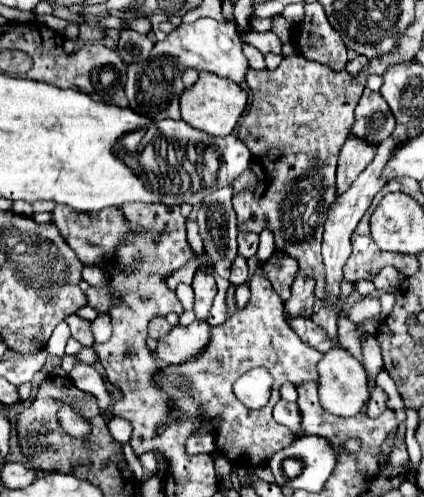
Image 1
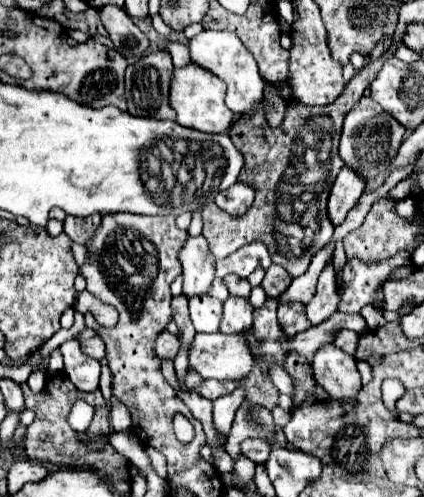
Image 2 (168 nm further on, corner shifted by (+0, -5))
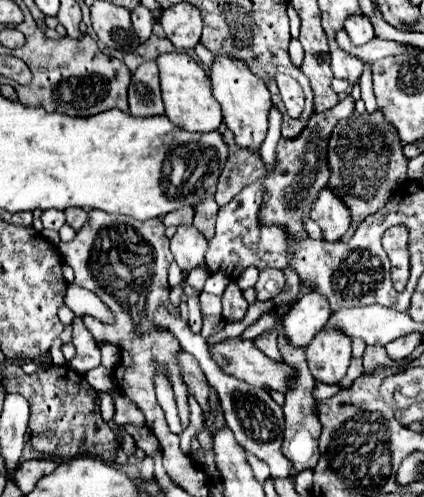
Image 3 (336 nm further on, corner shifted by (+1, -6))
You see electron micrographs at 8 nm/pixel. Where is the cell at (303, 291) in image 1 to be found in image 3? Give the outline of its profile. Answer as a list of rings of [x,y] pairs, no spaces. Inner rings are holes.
[[[284,332],[278,336],[278,346],[282,352],[284,362],[296,366],[296,382],[294,388],[286,392],[286,404],[284,404],[284,418],[286,418],[286,432],[284,432],[284,442],[282,442],[282,454],[292,462],[292,478],[298,476],[304,470],[312,470],[316,466],[316,460],[320,456],[318,450],[318,436],[320,436],[320,420],[316,416],[316,400],[312,398],[312,388],[314,388],[314,378],[308,372],[306,366],[306,354],[304,348],[294,348],[288,344],[284,338]]]

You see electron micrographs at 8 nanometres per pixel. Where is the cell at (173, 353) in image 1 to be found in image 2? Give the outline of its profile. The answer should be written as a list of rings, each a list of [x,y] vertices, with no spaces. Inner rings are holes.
[[[197,333],[189,351],[189,371],[199,373],[203,379],[243,379],[253,365],[251,351],[247,341],[241,335],[225,335],[225,333]]]

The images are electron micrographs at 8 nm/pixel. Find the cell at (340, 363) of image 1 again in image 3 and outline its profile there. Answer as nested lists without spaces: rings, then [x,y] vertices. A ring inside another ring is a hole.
[[[322,328],[306,346],[306,362],[316,380],[336,384],[344,378],[352,358],[352,338],[344,332],[326,332]]]

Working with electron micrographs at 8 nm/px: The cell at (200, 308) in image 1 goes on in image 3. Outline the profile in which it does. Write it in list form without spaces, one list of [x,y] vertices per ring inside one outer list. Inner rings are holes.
[[[178,226],[176,234],[170,240],[170,250],[174,254],[174,260],[184,272],[204,262],[206,248],[208,242],[196,226]]]

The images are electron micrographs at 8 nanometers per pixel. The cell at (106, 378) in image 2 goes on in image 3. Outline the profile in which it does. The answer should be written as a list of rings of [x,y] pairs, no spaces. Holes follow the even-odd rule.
[[[106,393],[99,395],[101,416],[104,421],[110,422],[115,414],[115,406],[112,396]]]

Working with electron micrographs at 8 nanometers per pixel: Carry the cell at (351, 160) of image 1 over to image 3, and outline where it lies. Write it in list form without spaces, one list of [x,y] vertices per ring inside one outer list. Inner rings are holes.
[[[324,188],[314,200],[310,218],[322,228],[322,240],[326,242],[340,240],[350,226],[348,208],[344,208],[342,200],[338,200],[336,194],[332,194],[328,188]]]

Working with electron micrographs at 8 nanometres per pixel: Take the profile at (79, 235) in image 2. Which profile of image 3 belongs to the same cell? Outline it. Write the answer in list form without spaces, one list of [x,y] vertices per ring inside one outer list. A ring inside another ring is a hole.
[[[66,208],[66,222],[74,230],[80,230],[86,224],[86,210],[82,210],[82,208]]]

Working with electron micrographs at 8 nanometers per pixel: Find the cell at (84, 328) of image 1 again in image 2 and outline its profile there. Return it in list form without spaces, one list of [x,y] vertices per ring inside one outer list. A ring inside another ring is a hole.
[[[93,337],[93,339],[81,339],[81,349],[85,355],[93,357],[93,359],[103,359],[105,357],[105,343],[101,337]]]

